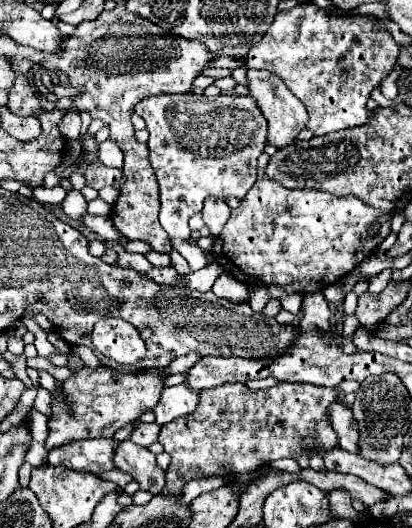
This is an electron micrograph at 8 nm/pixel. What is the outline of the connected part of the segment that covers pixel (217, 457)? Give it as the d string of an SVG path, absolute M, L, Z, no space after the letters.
M243 383L203 389L199 393L199 405L191 415L161 425L159 443L171 455L161 495L181 495L183 485L191 479L229 479L237 473L255 473L277 459L309 455L301 445L307 437L319 441L317 453L327 453L337 445L337 433L327 421L327 407L335 399L337 389L305 383L277 383L275 387L259 391L253 391Z

